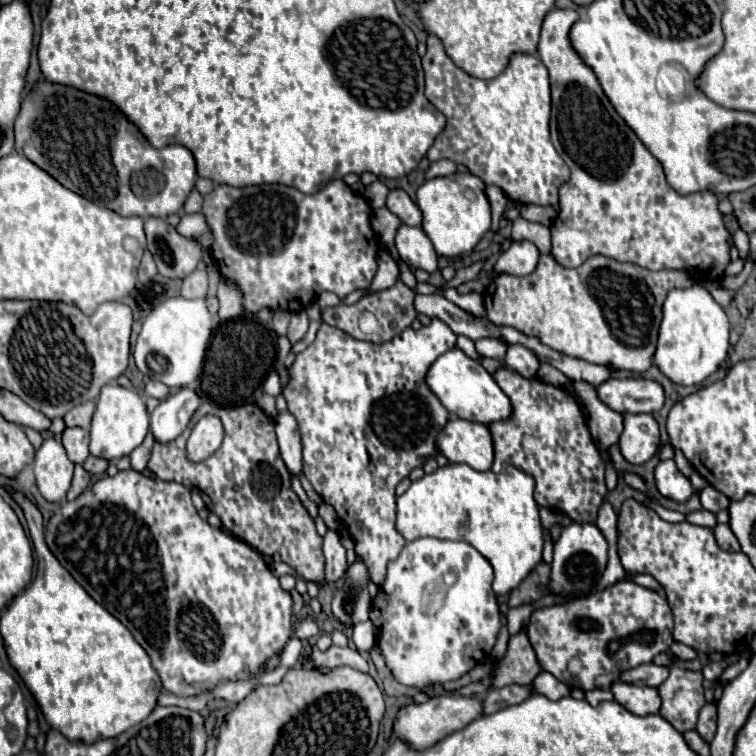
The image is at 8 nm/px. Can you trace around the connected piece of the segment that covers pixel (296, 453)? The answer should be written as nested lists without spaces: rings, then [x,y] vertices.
[[[283,412],[275,420],[277,426],[277,440],[281,448],[281,458],[285,460],[287,470],[293,476],[301,476],[303,470],[303,460],[301,460],[301,440],[299,440],[299,430],[297,422],[289,412]]]

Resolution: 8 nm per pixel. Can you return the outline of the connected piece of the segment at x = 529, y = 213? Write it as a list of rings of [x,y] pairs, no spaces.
[[[523,204],[523,206],[521,206],[521,216],[523,216],[525,220],[551,226],[551,222],[553,222],[555,216],[557,216],[557,210],[555,210],[555,208],[535,206],[535,204]]]

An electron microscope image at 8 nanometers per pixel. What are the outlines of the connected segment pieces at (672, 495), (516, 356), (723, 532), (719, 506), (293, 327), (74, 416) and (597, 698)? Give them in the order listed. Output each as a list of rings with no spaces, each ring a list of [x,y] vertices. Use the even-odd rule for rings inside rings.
[[[663,460],[657,464],[655,484],[661,496],[675,502],[687,502],[695,492],[691,486],[691,480],[681,474],[681,470],[675,466],[673,460]]]
[[[511,344],[507,348],[503,364],[507,368],[519,372],[523,378],[533,378],[539,368],[539,360],[533,356],[533,352],[525,346],[519,346],[519,344]]]
[[[717,524],[717,526],[713,528],[713,534],[715,534],[717,544],[719,544],[723,550],[727,550],[727,552],[741,552],[741,546],[739,546],[737,538],[733,536],[729,524]]]
[[[705,486],[701,492],[699,492],[699,498],[701,498],[701,504],[705,510],[709,512],[719,512],[719,510],[725,510],[729,506],[729,498],[723,496],[719,490],[715,490],[713,486]]]
[[[305,310],[295,312],[295,314],[293,314],[293,318],[291,318],[291,324],[289,324],[289,332],[287,332],[289,342],[291,342],[291,344],[295,344],[295,342],[303,340],[303,336],[305,336],[307,328],[309,328],[309,318],[307,318]]]
[[[83,402],[83,404],[75,406],[73,410],[69,410],[69,412],[63,416],[63,420],[65,420],[67,426],[79,426],[79,428],[89,430],[93,412],[95,412],[95,402]]]
[[[595,688],[595,690],[585,692],[585,698],[587,698],[589,704],[599,704],[599,702],[603,702],[603,700],[613,700],[613,694],[611,694],[609,690],[599,690],[599,688]]]

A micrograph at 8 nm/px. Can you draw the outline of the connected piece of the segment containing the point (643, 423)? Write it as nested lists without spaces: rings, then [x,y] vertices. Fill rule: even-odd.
[[[627,414],[625,430],[619,440],[621,454],[627,462],[639,466],[655,456],[661,446],[659,424],[651,414]]]

